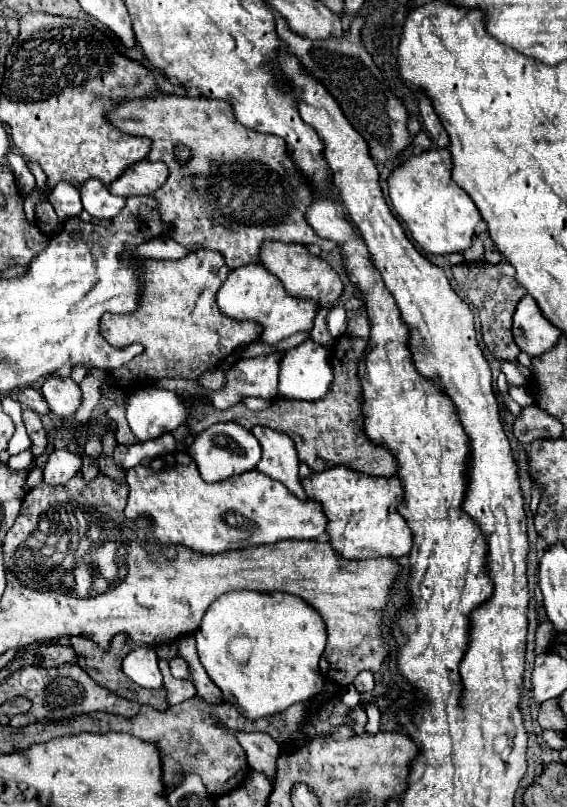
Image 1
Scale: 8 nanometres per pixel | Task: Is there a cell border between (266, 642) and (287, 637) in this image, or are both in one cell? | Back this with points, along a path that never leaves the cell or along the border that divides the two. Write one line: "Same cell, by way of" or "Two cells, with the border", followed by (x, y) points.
Same cell, by way of (268, 649), (277, 645)

